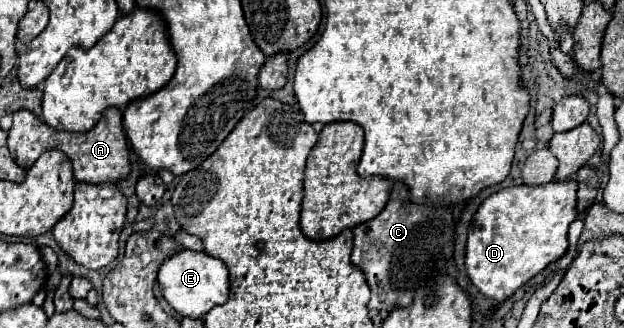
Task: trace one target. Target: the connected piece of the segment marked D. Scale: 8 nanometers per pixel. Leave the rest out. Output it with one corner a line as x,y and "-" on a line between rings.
548,182
540,186
512,186
490,194
474,214
474,224
466,240
466,274
478,292
496,302
510,298
520,286
540,274
550,262
558,260
568,248
568,226
574,222
576,214
576,190
578,184
572,182

